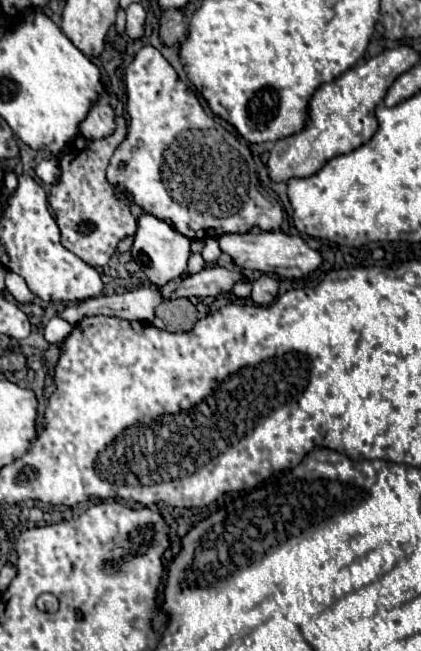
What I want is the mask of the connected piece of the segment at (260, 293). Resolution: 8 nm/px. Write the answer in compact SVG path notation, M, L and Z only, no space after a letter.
M259 276L255 282L253 282L253 290L251 290L251 298L255 304L271 304L277 296L277 290L279 290L279 282L277 278L273 276Z

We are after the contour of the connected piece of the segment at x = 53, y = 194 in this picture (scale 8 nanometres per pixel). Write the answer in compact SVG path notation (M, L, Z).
M121 116L115 118L115 124L117 124L117 128L115 128L109 136L105 136L105 138L89 140L89 138L85 138L85 136L81 136L81 134L79 134L77 138L73 138L73 140L65 146L65 150L57 156L61 174L59 174L57 182L51 186L51 190L49 190L49 204L51 204L53 212L55 212L55 220L57 220L57 226L59 226L59 230L61 230L61 244L63 244L67 250L71 250L73 254L77 254L85 264L89 264L89 266L93 266L93 268L105 266L105 264L109 262L109 258L113 256L117 244L119 244L123 238L135 234L135 222L137 222L135 216L133 216L131 210L129 210L129 204L127 204L125 200L117 198L117 194L115 194L117 186L111 184L111 182L107 180L107 174L105 174L105 170L107 170L107 166L109 166L109 160L111 160L111 156L113 156L113 152L115 152L115 148L125 140L125 132L127 132L128 124L125 122L125 118Z

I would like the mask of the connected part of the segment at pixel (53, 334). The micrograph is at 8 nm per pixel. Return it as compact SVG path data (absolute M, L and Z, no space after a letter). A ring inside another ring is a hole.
M55 316L55 318L51 318L51 320L49 320L49 324L47 324L45 338L47 338L49 342L53 342L53 344L61 344L61 342L69 336L69 332L71 332L71 330L73 330L73 326L71 326L71 324L67 324L67 320L63 320L63 318Z

